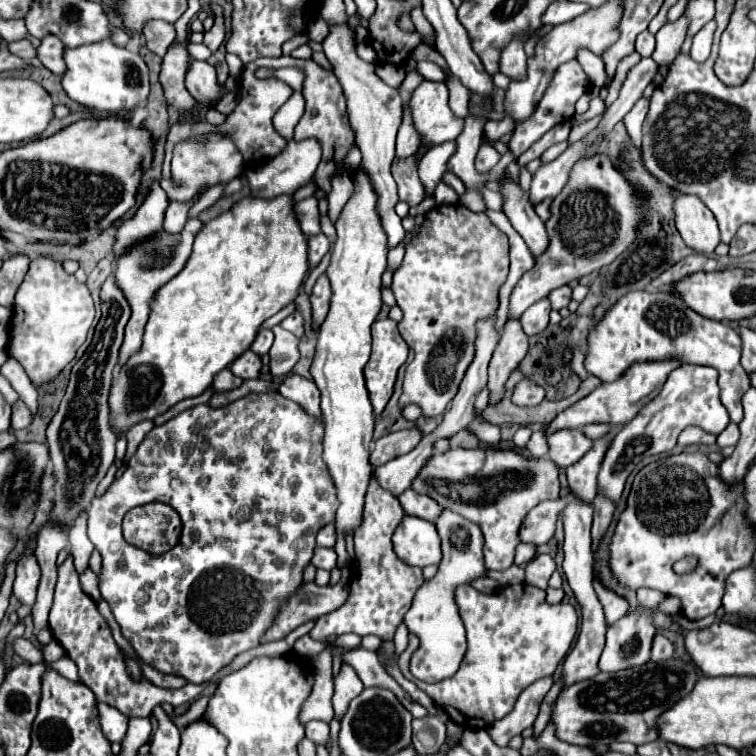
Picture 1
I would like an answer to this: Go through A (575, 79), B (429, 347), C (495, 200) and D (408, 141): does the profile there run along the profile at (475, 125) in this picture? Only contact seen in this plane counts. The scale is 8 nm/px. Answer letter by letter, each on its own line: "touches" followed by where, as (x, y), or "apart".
A: touches (512, 153)
B: touches (470, 209)
C: touches (484, 198)
D: apart

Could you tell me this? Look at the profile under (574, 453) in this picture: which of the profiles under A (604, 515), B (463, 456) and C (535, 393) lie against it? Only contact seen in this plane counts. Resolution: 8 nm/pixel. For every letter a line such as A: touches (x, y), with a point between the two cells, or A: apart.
A: apart
B: touches (554, 462)
C: apart

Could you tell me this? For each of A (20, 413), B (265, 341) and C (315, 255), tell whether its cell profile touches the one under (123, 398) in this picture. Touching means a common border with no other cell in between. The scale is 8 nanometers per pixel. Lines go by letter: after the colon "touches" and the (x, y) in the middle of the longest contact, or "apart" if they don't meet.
A: apart
B: touches (254, 339)
C: touches (307, 253)

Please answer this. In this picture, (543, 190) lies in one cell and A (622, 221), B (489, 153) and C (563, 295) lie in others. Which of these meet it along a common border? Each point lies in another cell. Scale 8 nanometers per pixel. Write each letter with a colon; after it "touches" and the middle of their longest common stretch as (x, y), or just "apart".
A: touches (567, 179)
B: apart
C: apart

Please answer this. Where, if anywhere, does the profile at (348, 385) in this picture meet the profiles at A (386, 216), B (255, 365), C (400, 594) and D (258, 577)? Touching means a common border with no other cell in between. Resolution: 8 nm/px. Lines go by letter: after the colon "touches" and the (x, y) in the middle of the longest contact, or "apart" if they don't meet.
A: touches (375, 206)
B: apart
C: touches (364, 505)
D: touches (328, 470)

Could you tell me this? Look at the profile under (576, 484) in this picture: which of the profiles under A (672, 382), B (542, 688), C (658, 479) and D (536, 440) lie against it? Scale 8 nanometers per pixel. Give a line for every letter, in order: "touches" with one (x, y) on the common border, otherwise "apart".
A: touches (600, 463)
B: apart
C: apart
D: apart

